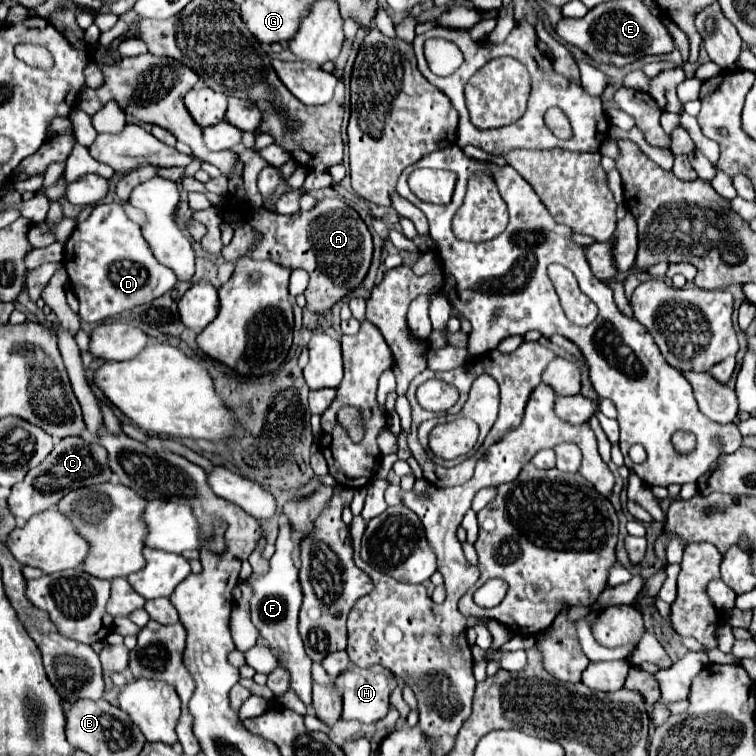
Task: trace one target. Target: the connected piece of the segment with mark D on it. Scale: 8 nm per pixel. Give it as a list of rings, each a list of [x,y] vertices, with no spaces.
[[[117,202],[99,204],[85,222],[77,224],[65,244],[63,264],[71,290],[79,300],[79,316],[83,322],[103,322],[139,304],[153,302],[177,282],[177,276],[155,260],[149,244],[141,236],[139,224],[129,220]]]

